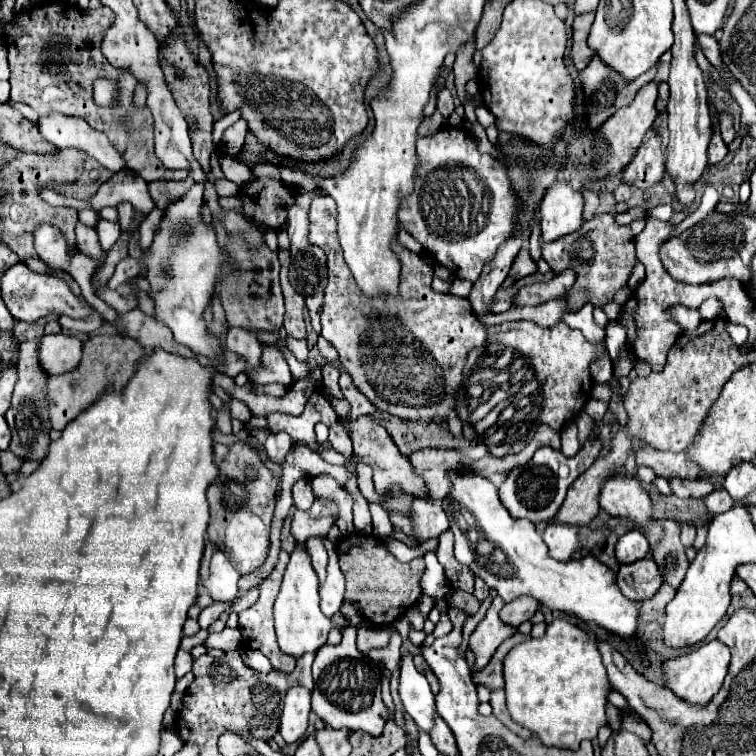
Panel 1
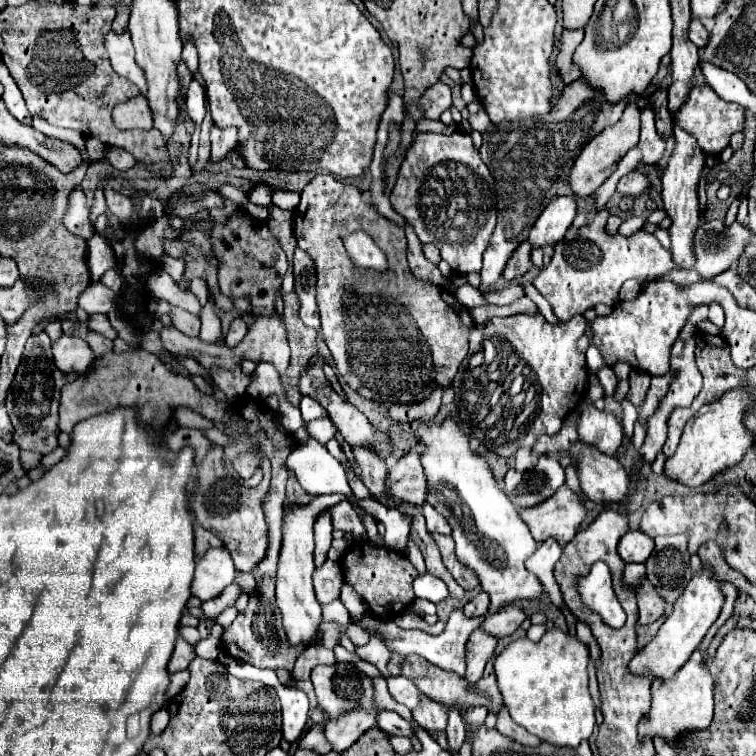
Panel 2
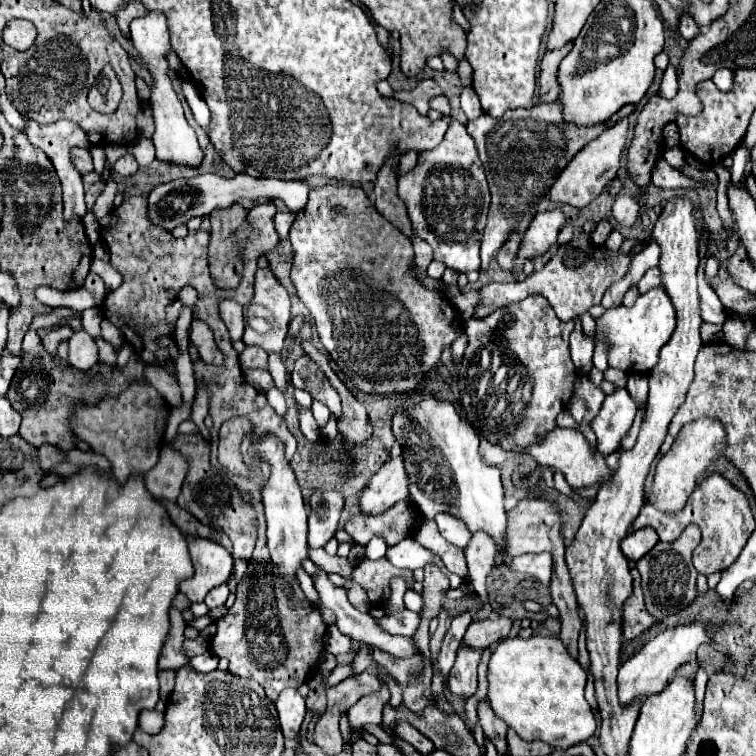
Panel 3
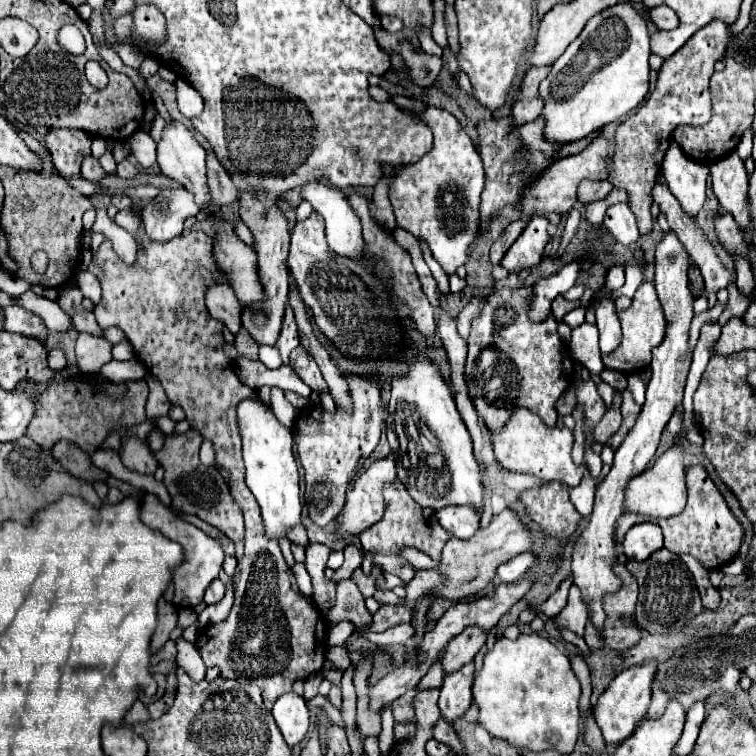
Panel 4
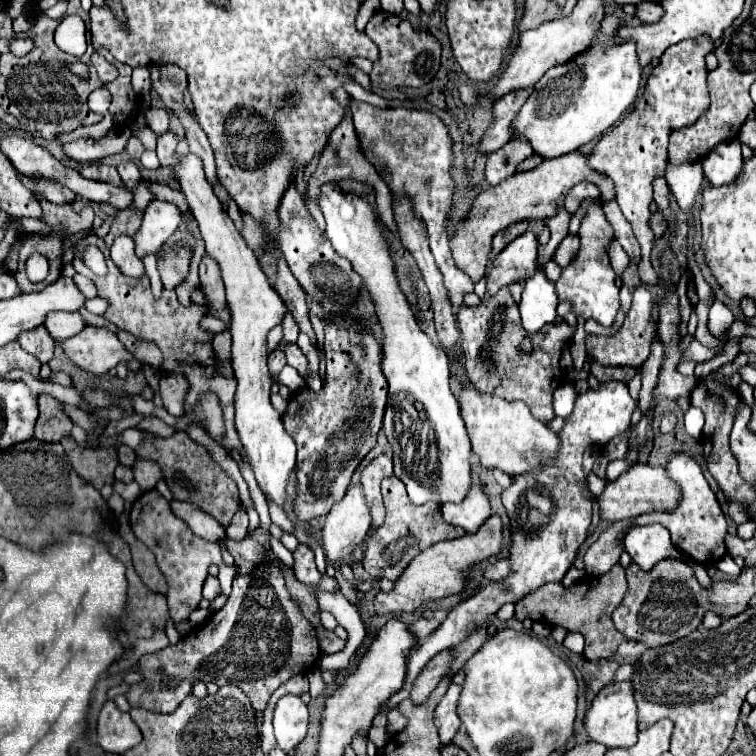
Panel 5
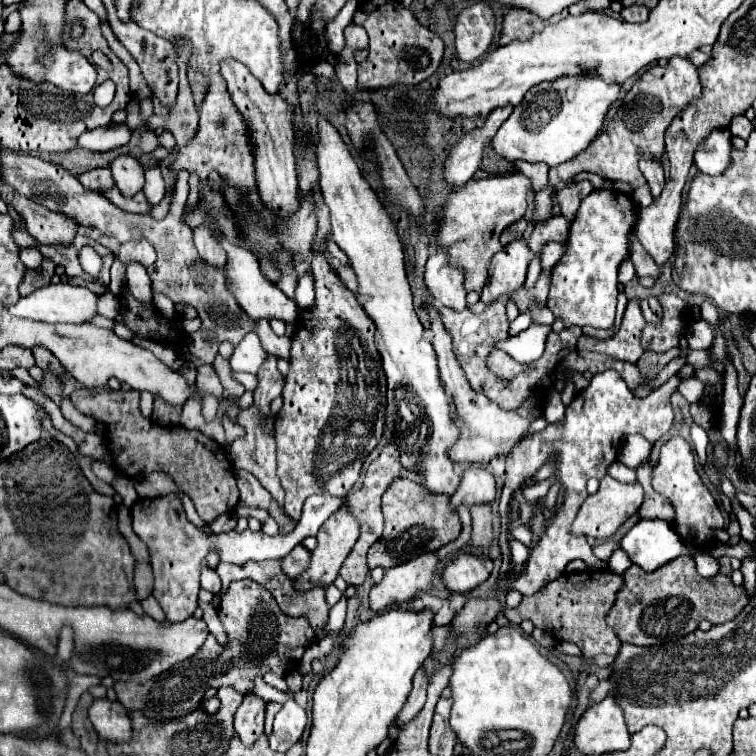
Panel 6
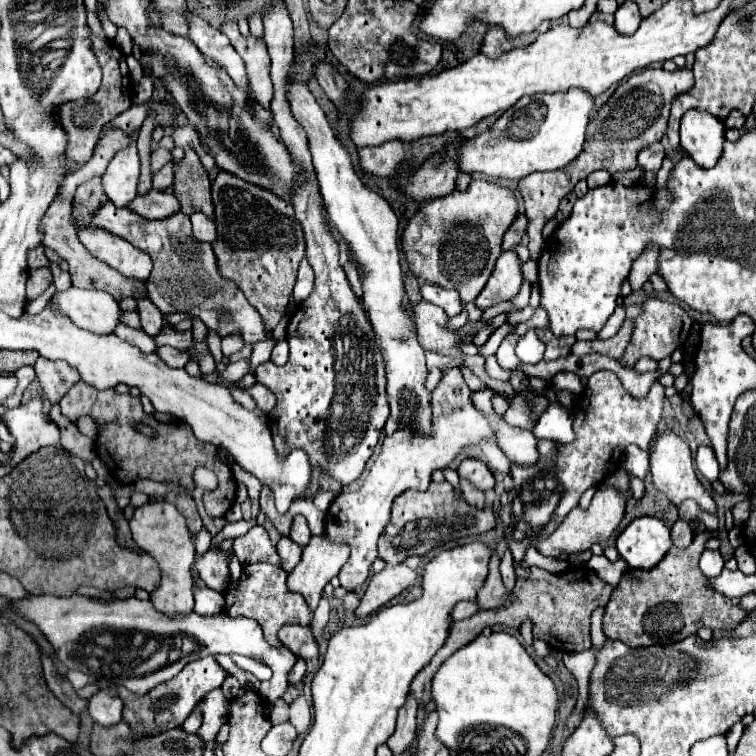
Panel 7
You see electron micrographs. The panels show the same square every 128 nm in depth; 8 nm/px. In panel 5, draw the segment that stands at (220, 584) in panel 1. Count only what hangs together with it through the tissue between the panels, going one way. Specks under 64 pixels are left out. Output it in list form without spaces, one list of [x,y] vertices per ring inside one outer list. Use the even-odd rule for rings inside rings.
[[[148,490],[144,492],[132,506],[130,512],[130,524],[138,540],[142,540],[154,554],[158,568],[168,580],[168,608],[170,608],[170,618],[174,622],[186,620],[192,610],[198,608],[198,602],[202,600],[202,584],[208,578],[208,566],[218,564],[220,566],[220,582],[222,582],[222,592],[228,598],[232,592],[232,578],[236,574],[234,568],[226,566],[220,558],[220,546],[210,544],[204,538],[196,536],[186,522],[176,518],[170,510],[170,504],[158,490]]]

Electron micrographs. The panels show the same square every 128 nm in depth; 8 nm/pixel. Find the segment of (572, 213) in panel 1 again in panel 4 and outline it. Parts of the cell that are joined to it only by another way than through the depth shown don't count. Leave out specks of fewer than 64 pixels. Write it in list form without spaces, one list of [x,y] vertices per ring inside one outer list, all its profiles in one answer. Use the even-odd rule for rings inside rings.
[[[532,216],[522,236],[510,246],[508,254],[502,260],[502,266],[510,272],[520,272],[524,268],[536,268],[542,260],[544,246],[550,240],[548,234],[548,218]]]

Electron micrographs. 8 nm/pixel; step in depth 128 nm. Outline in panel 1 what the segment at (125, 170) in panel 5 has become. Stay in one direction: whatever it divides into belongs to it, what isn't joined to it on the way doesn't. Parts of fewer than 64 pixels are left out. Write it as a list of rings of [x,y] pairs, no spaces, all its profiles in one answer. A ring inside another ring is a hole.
[[[48,112],[48,116],[40,116],[38,130],[58,150],[62,148],[82,150],[112,172],[124,168],[120,154],[112,148],[108,138],[102,132],[94,130],[86,120],[80,120],[78,116]]]

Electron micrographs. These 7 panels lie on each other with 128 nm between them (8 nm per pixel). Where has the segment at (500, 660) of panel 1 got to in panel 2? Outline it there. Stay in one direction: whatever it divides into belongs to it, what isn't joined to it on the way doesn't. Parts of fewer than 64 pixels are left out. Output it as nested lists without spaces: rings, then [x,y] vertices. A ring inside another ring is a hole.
[[[496,654],[488,660],[486,670],[484,670],[484,676],[482,676],[482,680],[478,680],[476,684],[468,684],[468,680],[464,680],[462,676],[458,676],[455,673],[446,672],[442,669],[440,672],[440,668],[417,655],[411,655],[406,658],[406,666],[404,666],[406,670],[402,670],[402,674],[406,674],[408,678],[412,678],[412,680],[418,684],[420,692],[426,694],[426,696],[430,696],[434,702],[440,702],[440,704],[444,704],[444,706],[454,704],[454,702],[460,702],[460,704],[464,704],[464,706],[466,706],[466,704],[468,704],[468,706],[486,706],[490,712],[498,714],[500,704],[502,704],[502,696],[500,696],[500,690],[498,690],[498,684],[496,684],[496,676],[494,676],[494,672],[492,672],[494,658],[496,658]]]

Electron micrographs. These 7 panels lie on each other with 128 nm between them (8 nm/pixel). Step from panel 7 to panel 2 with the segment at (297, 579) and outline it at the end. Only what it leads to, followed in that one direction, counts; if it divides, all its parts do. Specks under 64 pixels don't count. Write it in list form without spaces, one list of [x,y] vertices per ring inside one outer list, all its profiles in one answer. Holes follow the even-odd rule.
[[[410,450],[388,470],[388,496],[394,500],[394,504],[408,502],[420,506],[426,502],[428,482],[420,456],[420,450]]]

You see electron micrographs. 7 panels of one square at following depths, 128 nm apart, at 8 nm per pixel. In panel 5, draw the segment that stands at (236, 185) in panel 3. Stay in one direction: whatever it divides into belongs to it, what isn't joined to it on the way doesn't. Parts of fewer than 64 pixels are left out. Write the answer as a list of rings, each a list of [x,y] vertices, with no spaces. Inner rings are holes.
[[[330,182],[320,188],[320,208],[326,218],[326,236],[332,242],[332,248],[336,254],[348,258],[352,268],[362,276],[384,328],[382,372],[390,386],[384,434],[394,450],[394,474],[406,484],[408,496],[414,504],[458,504],[472,488],[472,448],[458,400],[450,390],[450,360],[446,352],[434,346],[420,330],[410,304],[400,292],[394,276],[394,262],[368,202],[356,194],[342,192],[336,182]],[[152,200],[144,212],[140,230],[134,236],[138,258],[144,258],[146,254],[154,254],[156,250],[160,250],[162,244],[166,244],[166,240],[178,230],[180,224],[182,214],[176,204]],[[418,416],[424,416],[428,424],[420,434]]]

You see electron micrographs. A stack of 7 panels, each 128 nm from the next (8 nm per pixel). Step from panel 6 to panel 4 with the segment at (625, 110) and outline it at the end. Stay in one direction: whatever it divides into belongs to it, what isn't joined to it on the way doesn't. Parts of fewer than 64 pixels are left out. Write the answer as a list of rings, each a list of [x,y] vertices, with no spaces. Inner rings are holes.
[[[712,20],[708,26],[698,30],[672,58],[668,58],[660,72],[656,88],[650,92],[648,100],[638,108],[634,116],[628,116],[616,132],[616,148],[614,148],[614,162],[610,166],[610,182],[614,188],[624,188],[628,192],[628,204],[638,218],[640,234],[652,230],[652,188],[656,184],[656,176],[660,174],[662,160],[668,148],[668,134],[680,126],[700,126],[710,120],[710,94],[708,94],[708,80],[714,72],[714,64],[724,60],[726,46],[732,42],[732,26],[724,24],[722,20]]]

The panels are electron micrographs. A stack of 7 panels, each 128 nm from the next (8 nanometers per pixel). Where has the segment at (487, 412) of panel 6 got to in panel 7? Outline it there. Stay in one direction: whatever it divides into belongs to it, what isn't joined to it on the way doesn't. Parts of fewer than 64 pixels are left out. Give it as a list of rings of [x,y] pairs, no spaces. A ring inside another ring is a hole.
[[[446,368],[442,380],[432,392],[432,428],[434,434],[424,438],[420,432],[398,428],[392,436],[384,438],[382,450],[374,460],[368,478],[358,492],[340,492],[332,502],[326,516],[326,534],[332,540],[342,540],[350,544],[350,558],[342,566],[338,578],[340,586],[346,590],[356,590],[366,582],[370,566],[376,560],[376,542],[390,520],[392,500],[406,488],[426,490],[430,486],[432,470],[448,468],[466,448],[476,448],[484,440],[496,440],[488,418],[472,404],[472,392],[464,384],[458,368]]]

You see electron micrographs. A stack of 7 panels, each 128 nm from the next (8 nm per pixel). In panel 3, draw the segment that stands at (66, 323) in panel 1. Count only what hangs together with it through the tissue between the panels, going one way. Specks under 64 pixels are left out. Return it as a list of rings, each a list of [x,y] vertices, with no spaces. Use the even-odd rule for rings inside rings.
[[[108,318],[102,320],[102,338],[106,342],[110,342],[114,348],[120,348],[120,344],[122,344],[122,332],[120,332],[120,328],[116,328]]]

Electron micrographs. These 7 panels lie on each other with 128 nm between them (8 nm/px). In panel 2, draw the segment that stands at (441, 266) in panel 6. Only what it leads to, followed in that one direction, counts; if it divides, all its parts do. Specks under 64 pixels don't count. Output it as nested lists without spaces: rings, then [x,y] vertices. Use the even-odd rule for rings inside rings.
[[[454,130],[448,136],[432,132],[416,134],[390,192],[390,204],[414,228],[422,244],[434,244],[440,250],[442,260],[446,260],[456,274],[480,272],[484,248],[488,248],[490,236],[496,228],[496,186],[478,150],[472,146],[470,134],[462,130]]]

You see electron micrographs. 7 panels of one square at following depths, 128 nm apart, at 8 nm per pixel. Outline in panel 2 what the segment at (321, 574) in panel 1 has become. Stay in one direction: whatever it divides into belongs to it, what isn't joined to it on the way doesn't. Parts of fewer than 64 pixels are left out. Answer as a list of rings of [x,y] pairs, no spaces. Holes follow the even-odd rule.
[[[318,516],[316,524],[314,524],[314,540],[316,540],[314,564],[316,564],[316,568],[320,568],[326,560],[326,554],[330,550],[330,542],[332,542],[332,524],[330,524],[328,516]]]

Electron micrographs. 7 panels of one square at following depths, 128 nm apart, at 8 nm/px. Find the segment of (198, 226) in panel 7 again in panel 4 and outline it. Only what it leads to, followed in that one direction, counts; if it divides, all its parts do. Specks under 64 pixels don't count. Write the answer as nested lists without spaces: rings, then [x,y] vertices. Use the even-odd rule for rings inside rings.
[[[216,284],[214,288],[210,288],[206,294],[206,304],[208,304],[208,312],[212,312],[216,320],[220,320],[232,334],[238,334],[242,326],[240,322],[242,308],[234,290],[230,290],[230,286]]]

